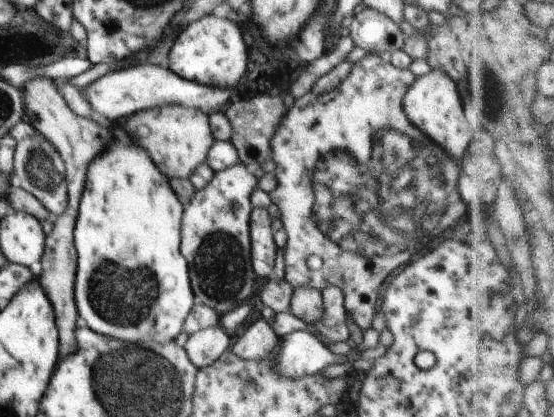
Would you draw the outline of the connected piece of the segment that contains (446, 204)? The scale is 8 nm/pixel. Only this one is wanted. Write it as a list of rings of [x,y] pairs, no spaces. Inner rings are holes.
[[[367,55],[353,64],[351,73],[347,75],[347,79],[341,81],[339,87],[318,97],[309,93],[304,98],[297,98],[289,118],[283,119],[275,137],[271,139],[271,159],[275,163],[277,187],[268,194],[281,211],[283,229],[287,233],[287,245],[283,251],[285,280],[294,289],[311,287],[322,292],[331,285],[343,289],[345,309],[362,332],[372,327],[376,314],[375,305],[379,301],[379,288],[383,286],[387,275],[399,265],[411,261],[411,253],[403,250],[423,239],[435,239],[445,229],[452,229],[457,225],[462,217],[470,215],[456,188],[459,171],[462,171],[460,162],[447,155],[445,173],[439,173],[435,168],[438,156],[426,147],[420,148],[420,143],[427,143],[427,137],[405,115],[403,96],[415,83],[415,79],[417,77],[409,69],[399,69],[391,65],[386,56]],[[390,129],[395,129],[403,136],[394,152],[385,151],[377,141],[371,145],[372,136]],[[371,151],[375,160],[375,177],[383,177],[381,188],[374,178],[367,181],[366,188],[361,177],[361,163],[369,161]],[[377,191],[383,199],[375,199],[372,208],[369,201],[374,201]]]

